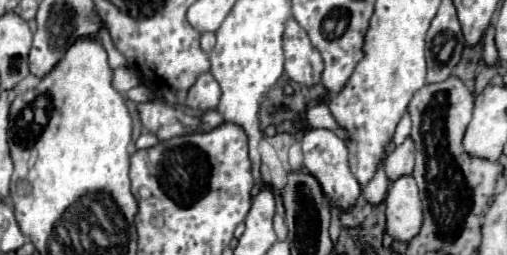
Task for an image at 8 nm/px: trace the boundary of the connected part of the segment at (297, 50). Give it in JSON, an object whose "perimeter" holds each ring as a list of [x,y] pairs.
{"perimeter":[[[295,19],[287,21],[283,33],[283,53],[285,53],[285,75],[305,87],[319,83],[323,71],[323,59],[319,51],[311,45],[309,35],[299,27]]]}

